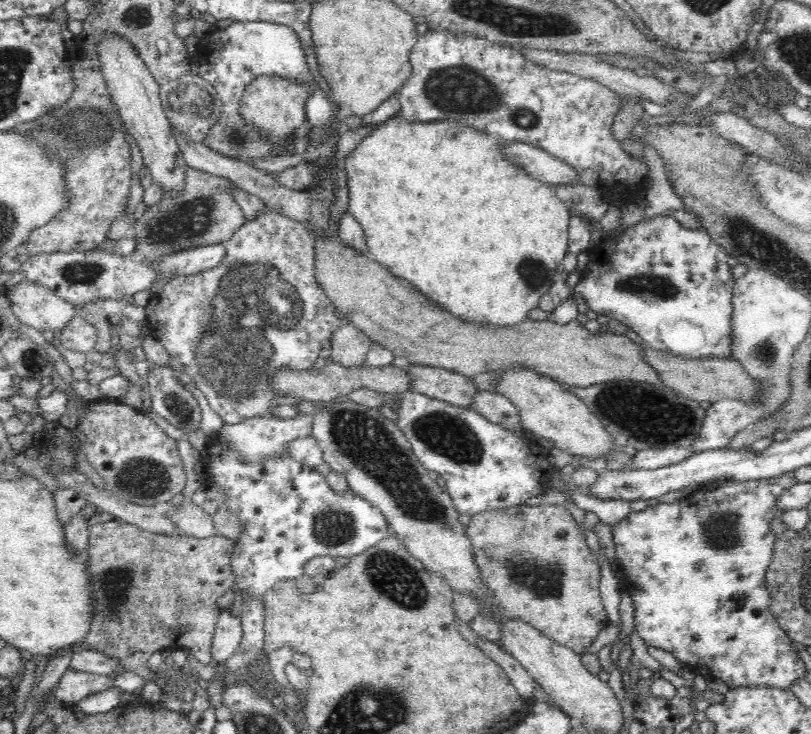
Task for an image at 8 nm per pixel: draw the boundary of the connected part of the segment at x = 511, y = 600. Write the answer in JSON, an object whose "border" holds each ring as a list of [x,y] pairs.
{"border":[[[522,502],[518,506],[494,508],[471,515],[465,536],[469,539],[469,550],[483,589],[480,593],[475,589],[456,588],[451,604],[455,616],[464,620],[484,615],[498,621],[522,621],[554,642],[582,655],[584,648],[610,623],[598,587],[600,561],[590,550],[585,531],[584,524],[580,526],[561,505],[530,506]]]}

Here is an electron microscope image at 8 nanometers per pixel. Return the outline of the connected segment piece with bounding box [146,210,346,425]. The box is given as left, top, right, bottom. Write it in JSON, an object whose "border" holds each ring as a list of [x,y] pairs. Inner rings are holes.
{"border":[[[272,210],[258,215],[253,221],[246,221],[235,235],[227,242],[229,253],[222,261],[222,264],[202,272],[180,274],[172,277],[169,282],[152,294],[147,304],[147,324],[146,329],[150,335],[162,342],[170,360],[176,360],[180,364],[179,370],[186,380],[189,380],[203,393],[210,407],[218,414],[222,421],[228,425],[240,425],[244,420],[252,418],[262,418],[264,420],[283,420],[276,416],[278,402],[276,398],[292,396],[292,393],[285,390],[276,389],[274,380],[280,371],[305,371],[314,368],[316,360],[320,358],[320,352],[324,348],[324,342],[328,342],[331,336],[339,331],[339,328],[346,323],[345,318],[337,310],[337,306],[330,300],[321,284],[317,283],[313,271],[312,236],[308,228],[299,220]]]}

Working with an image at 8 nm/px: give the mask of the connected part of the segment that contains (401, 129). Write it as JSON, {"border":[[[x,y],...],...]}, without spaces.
{"border":[[[390,119],[385,125],[379,126],[379,129],[376,129],[367,139],[364,139],[364,142],[361,142],[354,149],[354,152],[348,156],[345,162],[349,191],[349,204],[347,210],[352,213],[361,224],[362,230],[364,231],[365,250],[368,251],[368,254],[373,256],[374,260],[382,263],[394,276],[408,282],[409,286],[412,286],[413,290],[416,290],[416,294],[420,294],[428,299],[430,305],[452,315],[452,318],[456,319],[456,322],[462,323],[464,326],[514,327],[518,323],[526,321],[528,319],[528,312],[539,307],[539,302],[550,290],[553,281],[563,274],[561,272],[562,260],[564,260],[564,256],[566,256],[569,251],[569,224],[571,217],[575,214],[567,207],[566,202],[556,197],[554,186],[532,178],[528,173],[520,170],[520,167],[514,166],[508,159],[504,159],[504,157],[496,151],[496,144],[499,142],[500,138],[498,139],[496,136],[485,135],[483,132],[478,132],[472,128],[462,127],[456,122],[439,121],[436,123],[406,123],[401,122],[400,119]]]}

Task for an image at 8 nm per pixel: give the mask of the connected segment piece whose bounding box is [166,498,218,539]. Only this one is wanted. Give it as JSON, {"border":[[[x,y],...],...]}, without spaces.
{"border":[[[186,498],[177,511],[174,511],[170,504],[170,509],[166,513],[182,531],[196,539],[204,539],[218,534],[212,522],[212,515],[192,503],[190,498]]]}

